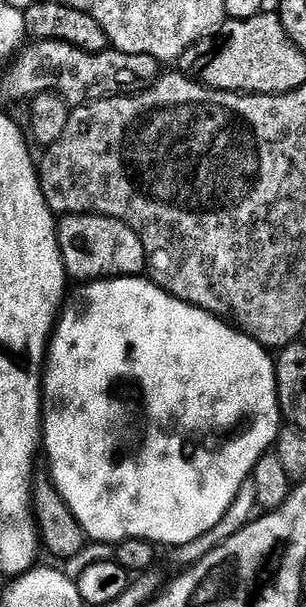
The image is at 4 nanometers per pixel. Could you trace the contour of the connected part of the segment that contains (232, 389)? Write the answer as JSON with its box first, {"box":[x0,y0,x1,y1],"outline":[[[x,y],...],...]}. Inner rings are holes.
{"box":[42,276,282,548],"outline":[[[137,276],[101,278],[99,282],[89,282],[81,285],[76,299],[73,302],[71,299],[63,307],[48,348],[46,369],[42,379],[42,394],[47,402],[42,410],[42,446],[45,451],[48,449],[48,462],[52,465],[50,474],[55,486],[93,543],[96,541],[119,544],[127,538],[144,538],[147,542],[155,542],[161,547],[177,548],[198,540],[204,533],[214,529],[239,496],[241,489],[239,485],[220,486],[220,437],[228,434],[230,457],[238,457],[244,442],[248,442],[249,456],[252,460],[259,459],[265,449],[263,446],[268,433],[276,436],[282,429],[281,423],[276,423],[276,417],[282,414],[282,402],[276,392],[278,379],[275,363],[265,347],[258,345],[247,334],[237,332],[216,315],[199,310],[197,306],[191,306],[181,298],[175,298],[155,281],[147,282],[146,279],[147,277]]]}

